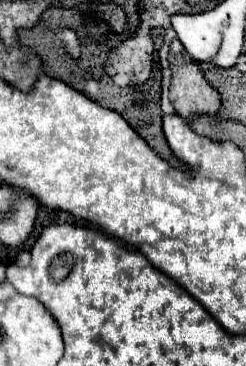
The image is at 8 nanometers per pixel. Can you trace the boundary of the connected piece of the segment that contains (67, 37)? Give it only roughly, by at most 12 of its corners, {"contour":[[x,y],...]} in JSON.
{"contour":[[63,30],[65,50],[79,56],[79,40],[73,30]]}

